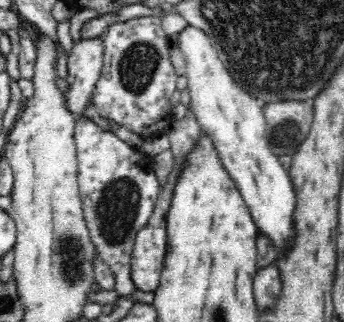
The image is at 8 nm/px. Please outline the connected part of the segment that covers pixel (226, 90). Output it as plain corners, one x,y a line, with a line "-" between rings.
193,24
179,32
179,50
185,60
185,76
190,96
189,112
200,130
209,139
223,168
250,208
257,229
269,234
277,248
292,236
291,208
295,197
287,171
270,149
266,137
264,105
245,89
239,88
219,58
211,38

